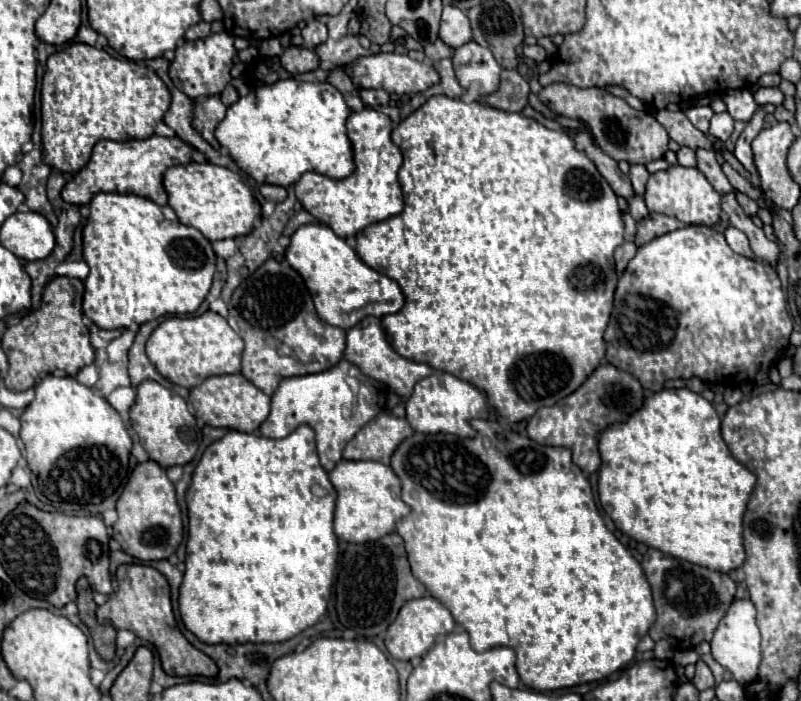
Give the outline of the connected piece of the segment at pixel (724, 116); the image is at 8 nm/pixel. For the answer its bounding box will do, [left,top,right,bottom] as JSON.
[710,112,734,142]

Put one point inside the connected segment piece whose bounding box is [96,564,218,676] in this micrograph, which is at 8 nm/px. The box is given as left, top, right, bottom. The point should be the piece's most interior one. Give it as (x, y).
(142, 604)

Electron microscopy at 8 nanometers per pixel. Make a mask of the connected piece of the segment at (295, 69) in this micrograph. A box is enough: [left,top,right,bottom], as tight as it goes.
[280,46,318,74]

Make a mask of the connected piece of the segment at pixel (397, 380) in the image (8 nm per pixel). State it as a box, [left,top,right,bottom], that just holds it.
[346,316,432,398]

